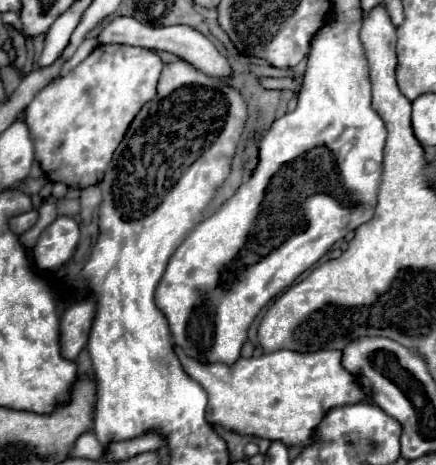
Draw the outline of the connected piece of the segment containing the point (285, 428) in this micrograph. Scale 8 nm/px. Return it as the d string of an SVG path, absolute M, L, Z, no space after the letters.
M179 348L177 354L185 372L209 394L207 420L211 424L221 424L239 434L279 440L289 448L313 444L317 440L319 418L331 408L371 402L355 388L355 376L341 366L341 350L319 350L309 354L279 350L259 358L239 358L233 366L199 364Z

